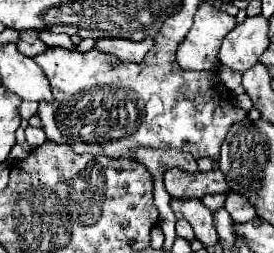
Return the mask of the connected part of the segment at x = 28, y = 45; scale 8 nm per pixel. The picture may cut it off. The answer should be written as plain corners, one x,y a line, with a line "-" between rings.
22,30
20,36
18,36
16,46
18,46
18,50
22,50
22,54
26,54
30,58
34,58
36,54
48,50
48,46
38,38
36,30

